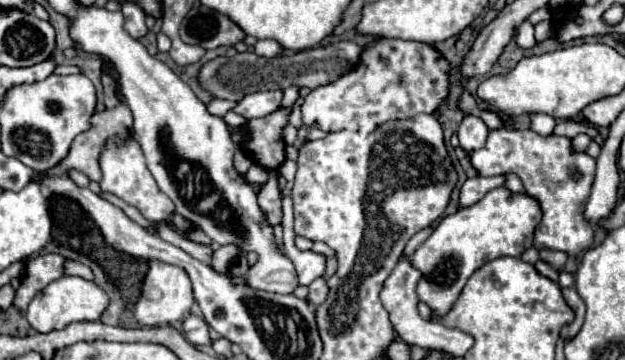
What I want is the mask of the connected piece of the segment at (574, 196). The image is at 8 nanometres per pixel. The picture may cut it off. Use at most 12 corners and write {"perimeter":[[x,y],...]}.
{"perimeter":[[489,131],[481,176],[515,173],[539,199],[535,247],[591,247],[583,217],[597,161],[571,139]]}

